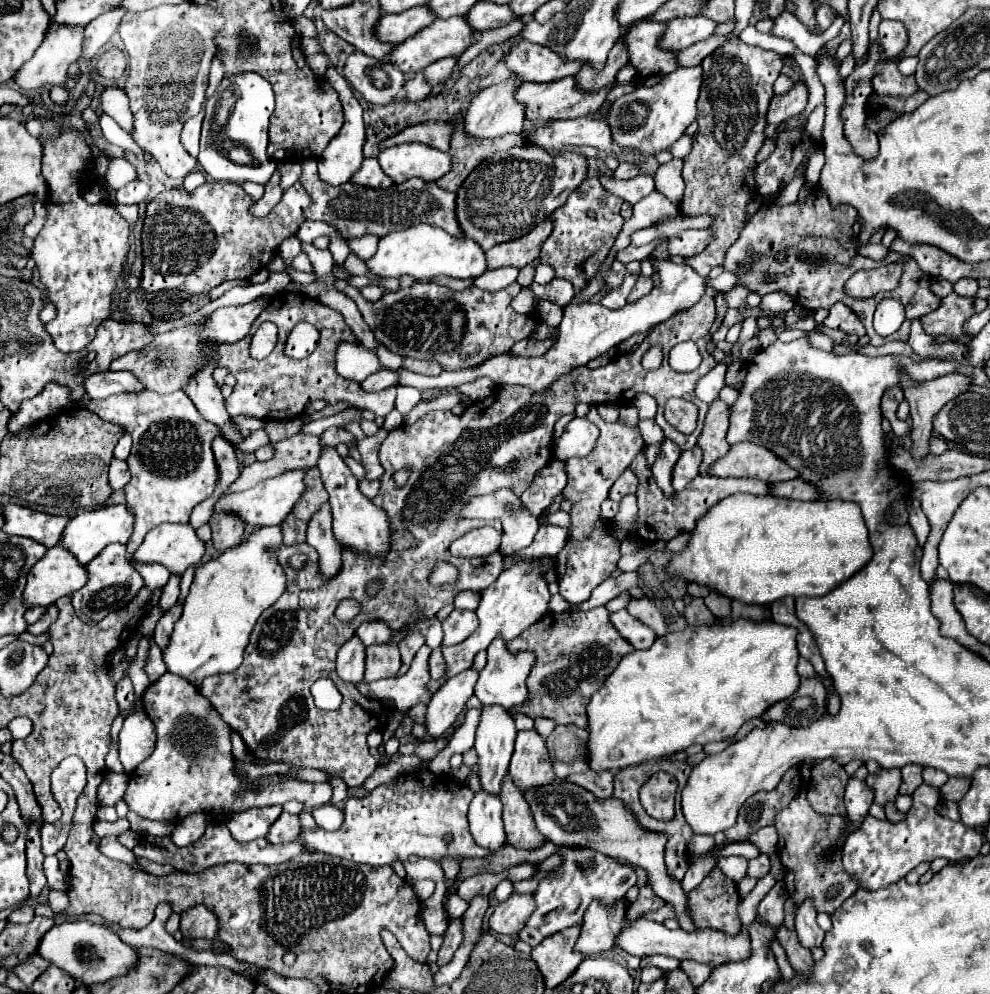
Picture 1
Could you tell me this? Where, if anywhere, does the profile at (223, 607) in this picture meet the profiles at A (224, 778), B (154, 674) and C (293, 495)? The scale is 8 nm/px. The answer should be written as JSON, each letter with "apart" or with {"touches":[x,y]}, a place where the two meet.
{"A":{"touches":[183,678]},"B":{"touches":[163,660]},"C":{"touches":[268,525]}}

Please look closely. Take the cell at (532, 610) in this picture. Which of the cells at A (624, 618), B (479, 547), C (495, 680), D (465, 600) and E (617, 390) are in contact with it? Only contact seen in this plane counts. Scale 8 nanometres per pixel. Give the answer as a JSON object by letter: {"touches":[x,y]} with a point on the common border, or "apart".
{"A":"apart","B":"apart","C":{"touches":[495,637]},"D":{"touches":[479,601]},"E":{"touches":[495,579]}}

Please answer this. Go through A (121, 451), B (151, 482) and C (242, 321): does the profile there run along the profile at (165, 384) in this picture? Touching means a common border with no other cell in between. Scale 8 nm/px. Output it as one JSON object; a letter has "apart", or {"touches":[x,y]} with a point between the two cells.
{"A":"apart","B":{"touches":[163,393]},"C":{"touches":[206,325]}}

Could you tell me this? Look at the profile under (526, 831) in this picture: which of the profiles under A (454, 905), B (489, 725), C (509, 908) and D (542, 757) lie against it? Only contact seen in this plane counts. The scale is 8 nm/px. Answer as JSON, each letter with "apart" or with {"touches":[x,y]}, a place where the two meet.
{"A":"apart","B":{"touches":[502,784]},"C":"apart","D":{"touches":[514,782]}}

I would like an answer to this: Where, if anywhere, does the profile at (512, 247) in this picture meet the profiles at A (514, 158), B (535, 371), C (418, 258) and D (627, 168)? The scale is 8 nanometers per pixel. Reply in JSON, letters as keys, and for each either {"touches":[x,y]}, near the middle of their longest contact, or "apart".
{"A":{"touches":[520,236]},"B":"apart","C":{"touches":[486,259]},"D":"apart"}

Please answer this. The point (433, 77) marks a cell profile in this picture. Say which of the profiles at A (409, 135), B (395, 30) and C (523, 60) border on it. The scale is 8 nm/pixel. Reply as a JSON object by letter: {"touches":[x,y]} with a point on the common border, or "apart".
{"A":"apart","B":"apart","C":"apart"}

